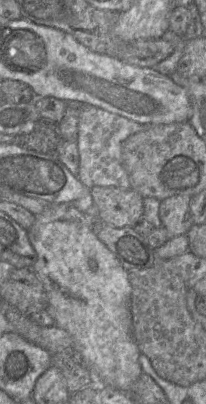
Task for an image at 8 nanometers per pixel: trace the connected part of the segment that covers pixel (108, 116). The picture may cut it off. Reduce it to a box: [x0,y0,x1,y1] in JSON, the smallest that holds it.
[76,104,145,189]

